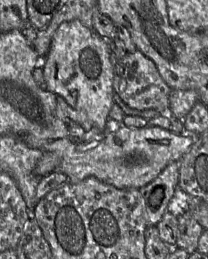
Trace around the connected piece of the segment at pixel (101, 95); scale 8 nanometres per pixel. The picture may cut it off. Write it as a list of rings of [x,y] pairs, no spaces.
[[[79,20],[61,23],[55,32],[49,51],[45,56],[43,65],[45,89],[61,96],[73,108],[85,111],[88,121],[81,126],[85,131],[92,127],[107,130],[109,112],[114,104],[113,94],[113,66],[111,63],[111,49],[108,42],[99,36],[94,30],[84,26]]]

